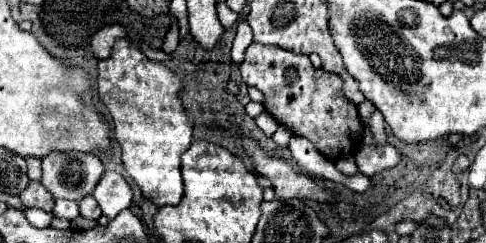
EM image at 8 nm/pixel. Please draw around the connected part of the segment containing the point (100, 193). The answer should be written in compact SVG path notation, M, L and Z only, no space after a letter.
M106 171L100 177L92 197L98 201L102 213L106 217L114 219L122 209L130 207L130 203L132 203L132 189L130 189L130 185L126 183L126 179L120 173Z

